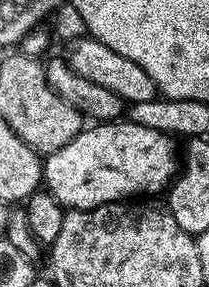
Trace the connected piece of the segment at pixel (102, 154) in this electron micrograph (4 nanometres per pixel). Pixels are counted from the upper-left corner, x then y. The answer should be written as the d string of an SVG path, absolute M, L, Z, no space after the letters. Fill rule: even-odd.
M113 121L85 126L84 130L70 141L70 145L62 145L54 153L43 160L43 186L65 209L81 211L94 209L107 203L119 203L129 197L148 197L165 190L175 179L178 170L178 143L173 136L158 129L148 129L143 125L129 121Z

